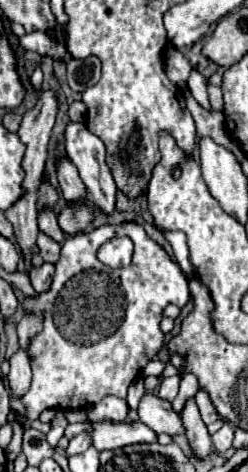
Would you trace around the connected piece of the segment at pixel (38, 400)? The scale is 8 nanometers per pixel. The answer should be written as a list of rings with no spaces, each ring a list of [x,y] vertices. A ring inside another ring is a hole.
[[[123,222],[113,226],[101,226],[89,234],[79,234],[75,238],[67,238],[61,246],[61,258],[55,264],[55,274],[51,288],[35,298],[23,300],[25,314],[43,314],[43,330],[29,340],[27,356],[33,368],[33,382],[27,394],[21,396],[25,404],[25,414],[29,420],[37,420],[43,410],[73,410],[73,408],[89,408],[97,404],[97,400],[105,396],[127,398],[129,384],[141,374],[145,364],[157,356],[157,352],[165,344],[165,336],[159,328],[163,318],[163,308],[167,304],[185,306],[191,300],[191,292],[181,268],[167,256],[167,252],[153,242],[143,226],[135,222]],[[115,236],[131,236],[135,244],[131,266],[127,268],[109,268],[97,260],[97,248],[115,238]],[[107,274],[109,274],[109,308],[107,308]]]

